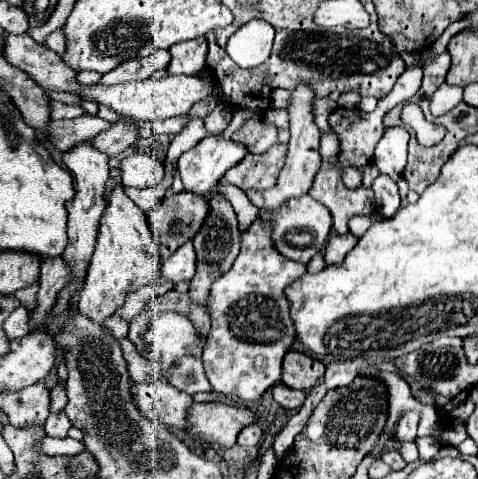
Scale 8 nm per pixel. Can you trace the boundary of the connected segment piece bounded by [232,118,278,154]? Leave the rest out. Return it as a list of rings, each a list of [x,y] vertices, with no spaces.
[[[250,118],[232,138],[244,142],[252,154],[266,152],[278,144],[278,134],[270,134],[270,128],[260,118]]]

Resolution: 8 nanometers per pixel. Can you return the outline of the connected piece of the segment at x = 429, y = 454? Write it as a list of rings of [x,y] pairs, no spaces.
[[[430,436],[418,437],[416,446],[418,446],[418,452],[420,452],[420,460],[424,460],[424,462],[432,460],[440,450],[440,442]]]

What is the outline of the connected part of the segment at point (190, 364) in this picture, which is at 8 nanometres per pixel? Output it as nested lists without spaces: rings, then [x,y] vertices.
[[[162,312],[162,314],[154,316],[150,320],[150,328],[144,334],[144,338],[148,344],[156,346],[156,352],[160,356],[160,366],[172,386],[176,386],[182,392],[188,392],[190,396],[194,396],[198,392],[212,392],[212,386],[210,386],[208,378],[204,376],[202,358],[200,358],[204,342],[198,340],[196,330],[186,316],[174,314],[174,312]]]

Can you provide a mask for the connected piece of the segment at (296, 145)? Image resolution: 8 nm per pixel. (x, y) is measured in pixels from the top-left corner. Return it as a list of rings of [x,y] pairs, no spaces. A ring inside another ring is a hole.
[[[298,86],[292,92],[292,106],[288,108],[290,112],[290,142],[288,142],[288,156],[286,156],[286,164],[280,172],[280,178],[276,182],[274,188],[270,190],[252,190],[246,192],[246,196],[250,198],[250,202],[254,202],[260,208],[266,208],[268,212],[278,210],[286,200],[290,198],[298,198],[308,194],[316,172],[320,170],[320,154],[318,154],[318,144],[320,144],[320,132],[316,128],[316,124],[312,122],[312,100],[314,100],[314,92],[308,86]]]

